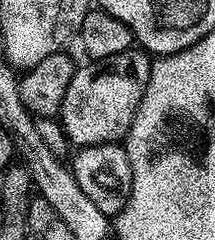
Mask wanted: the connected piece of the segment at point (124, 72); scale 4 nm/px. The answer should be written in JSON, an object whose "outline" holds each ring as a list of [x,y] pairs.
{"outline":[[[132,46],[125,52],[107,57],[100,64],[87,62],[84,68],[83,65],[76,67],[73,82],[69,82],[69,90],[65,90],[61,113],[61,123],[70,143],[82,146],[115,142],[126,137],[145,94],[152,63],[152,57],[146,51]]]}

